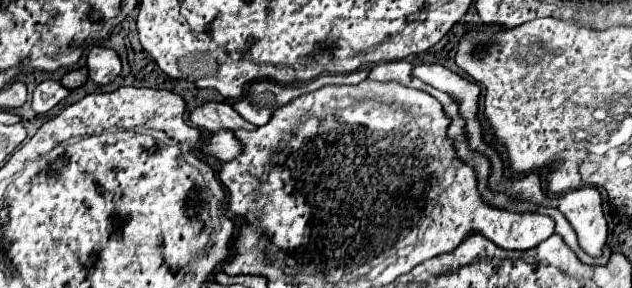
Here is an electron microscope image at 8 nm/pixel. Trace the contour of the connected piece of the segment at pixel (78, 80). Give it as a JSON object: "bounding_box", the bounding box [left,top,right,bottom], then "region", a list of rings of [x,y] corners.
{"bounding_box":[62,68,88,90],"region":[[[78,68],[78,70],[68,72],[68,74],[62,78],[62,84],[64,84],[68,90],[74,90],[74,88],[84,86],[86,80],[88,80],[88,70],[86,70],[86,68]]]}

